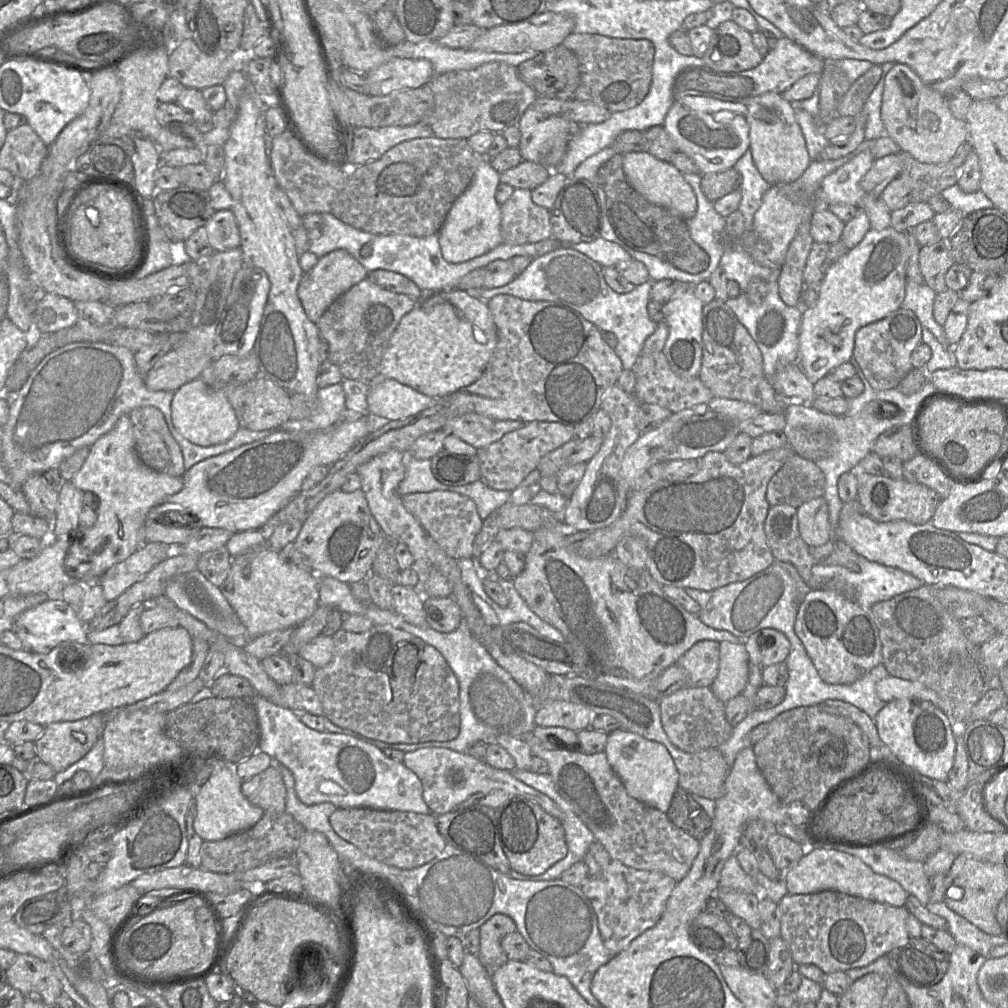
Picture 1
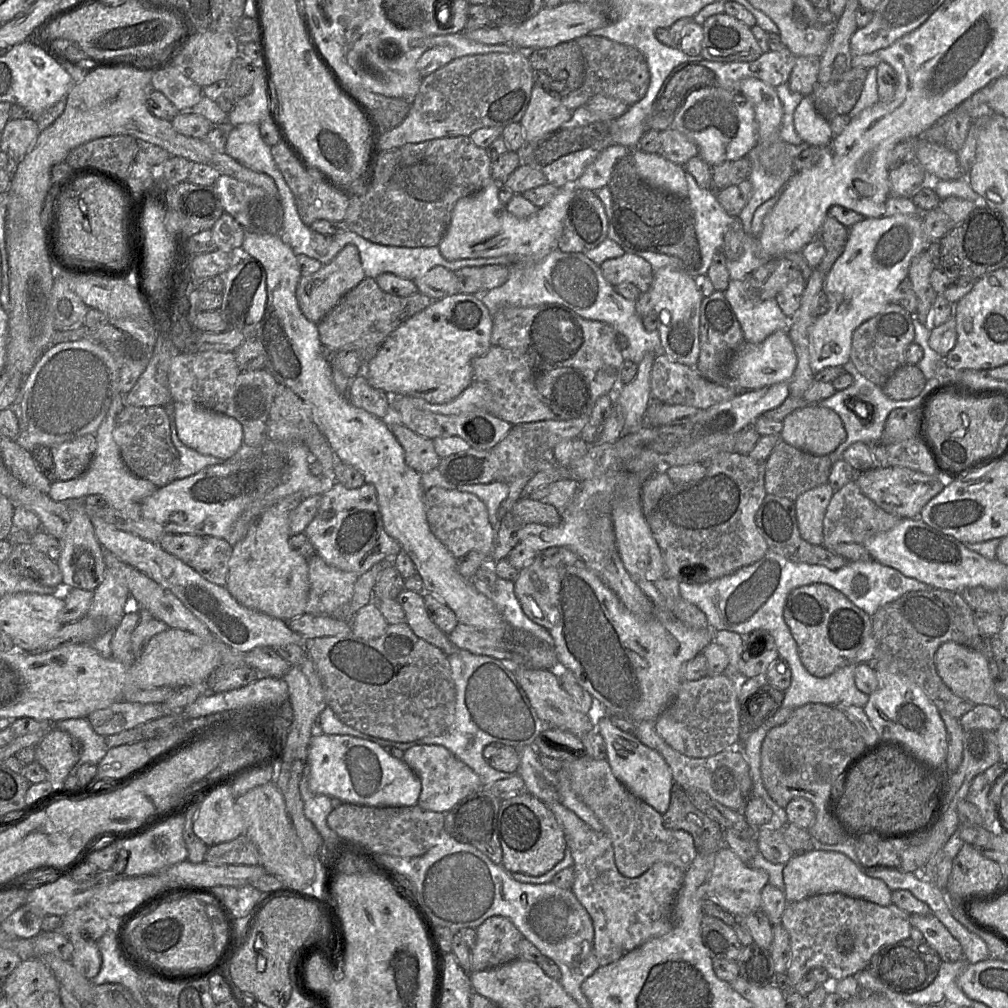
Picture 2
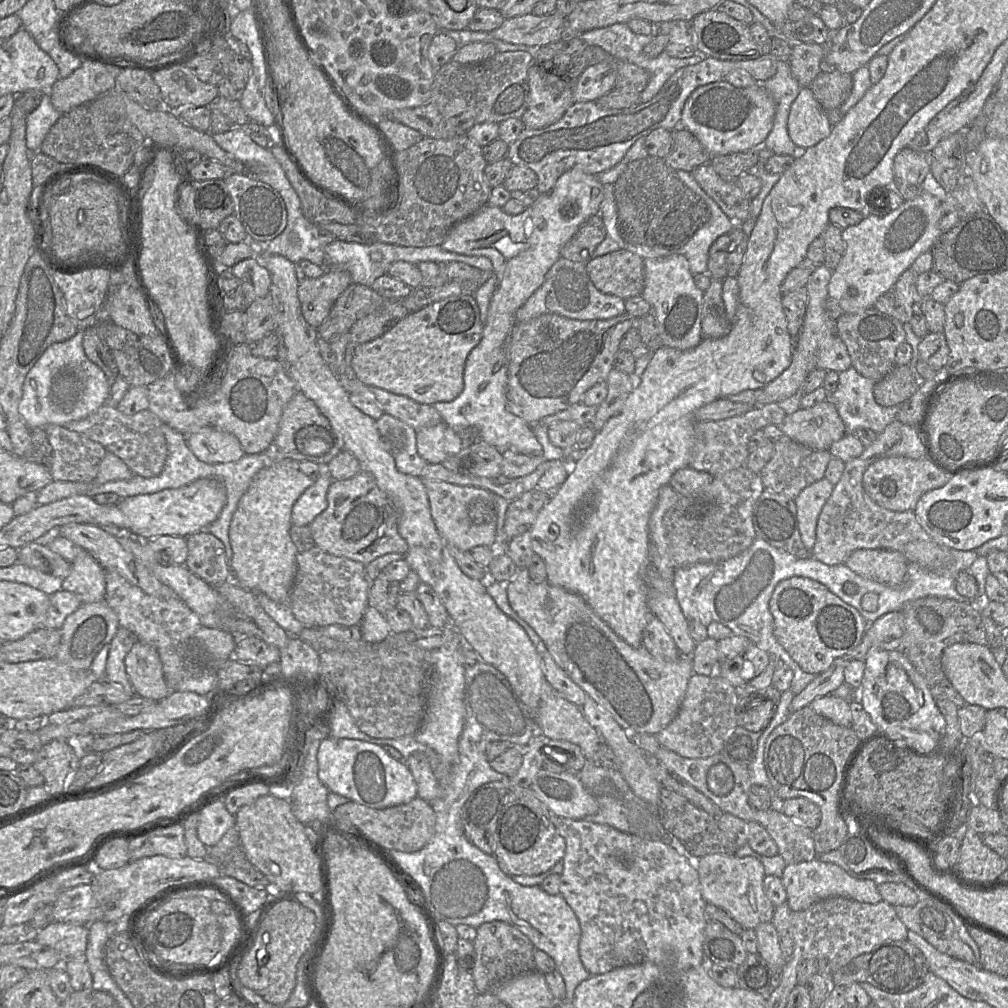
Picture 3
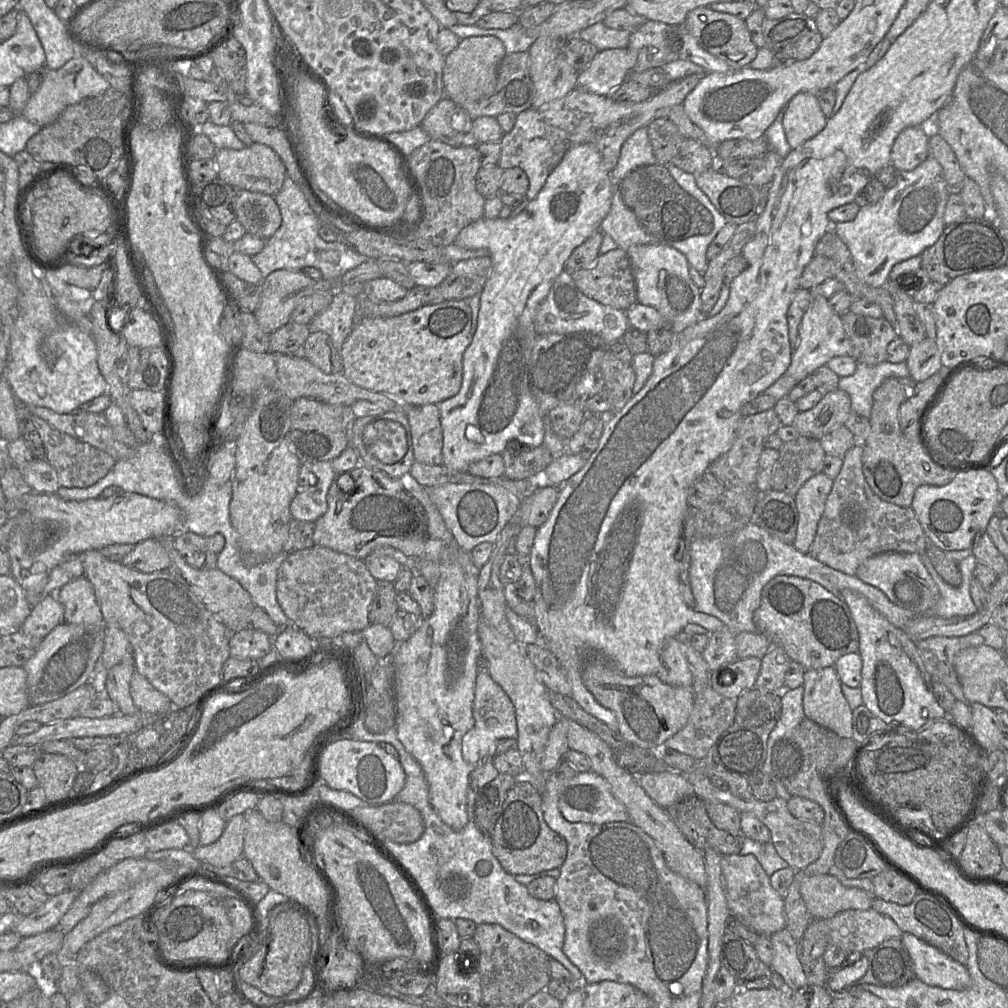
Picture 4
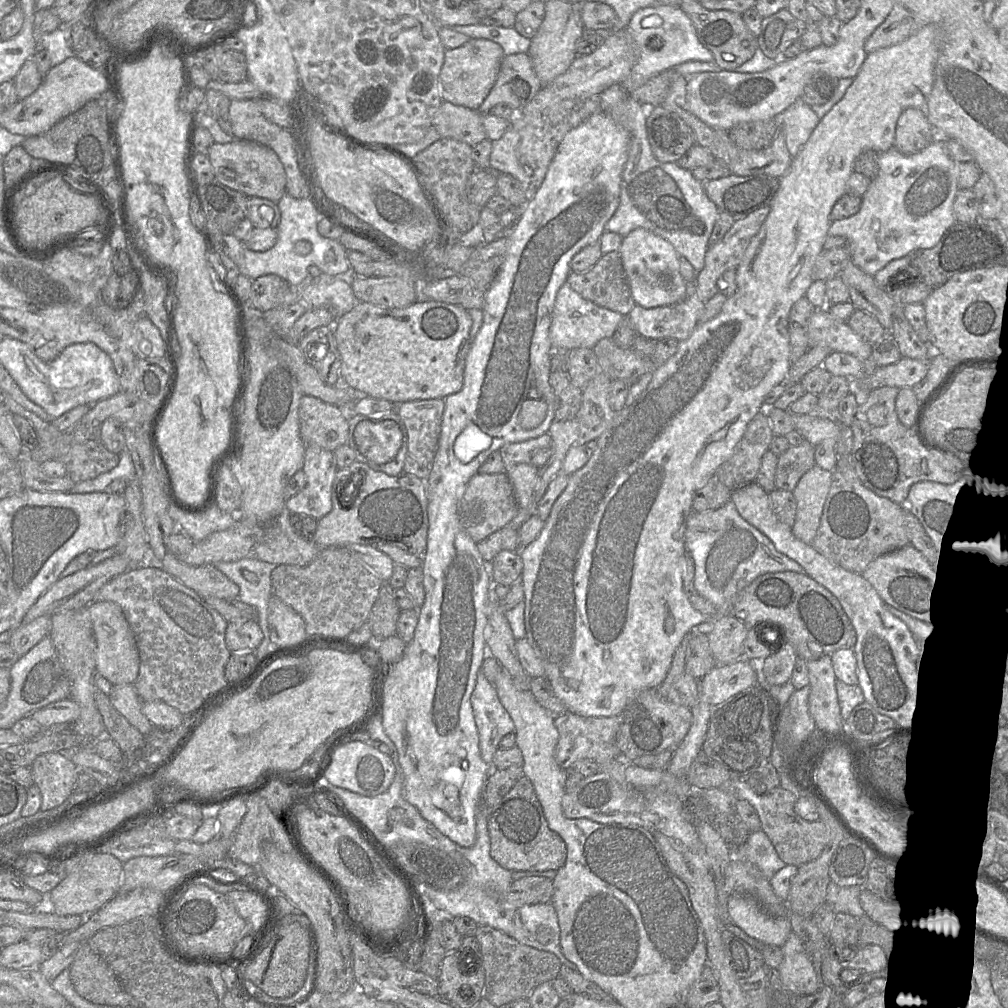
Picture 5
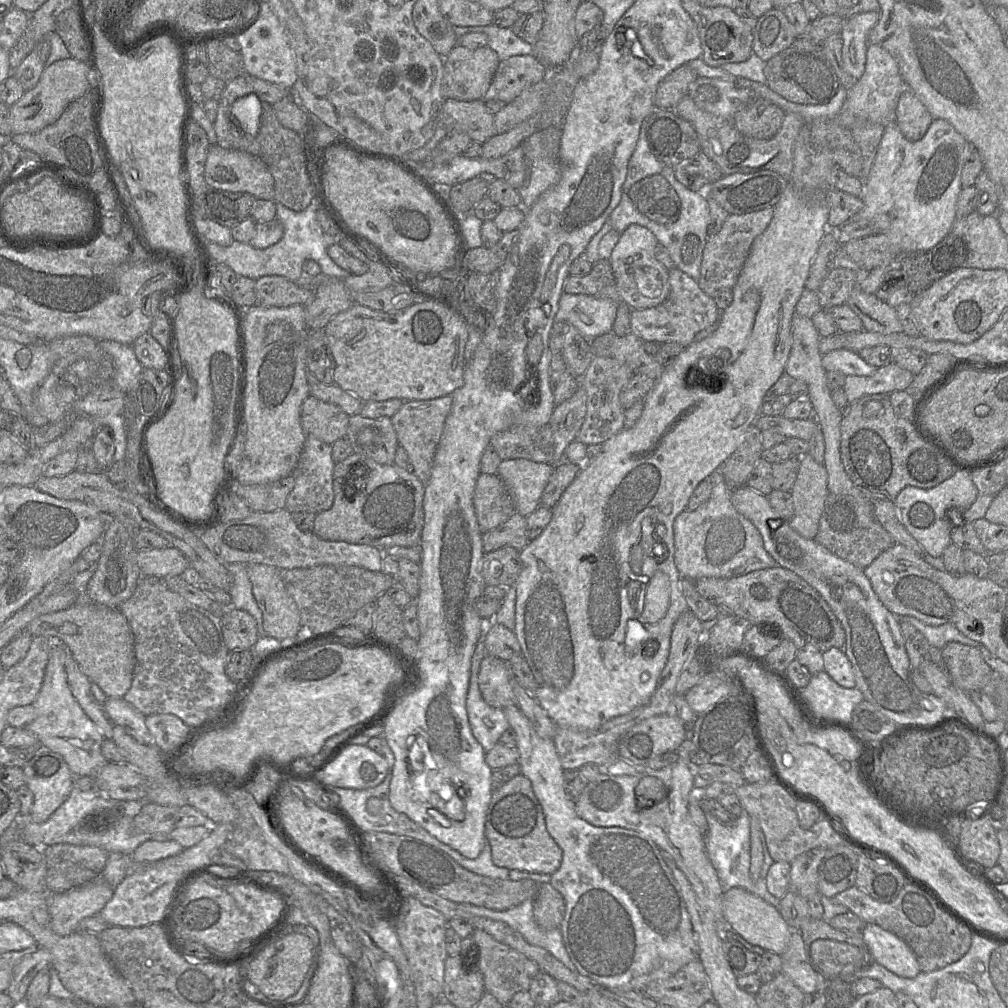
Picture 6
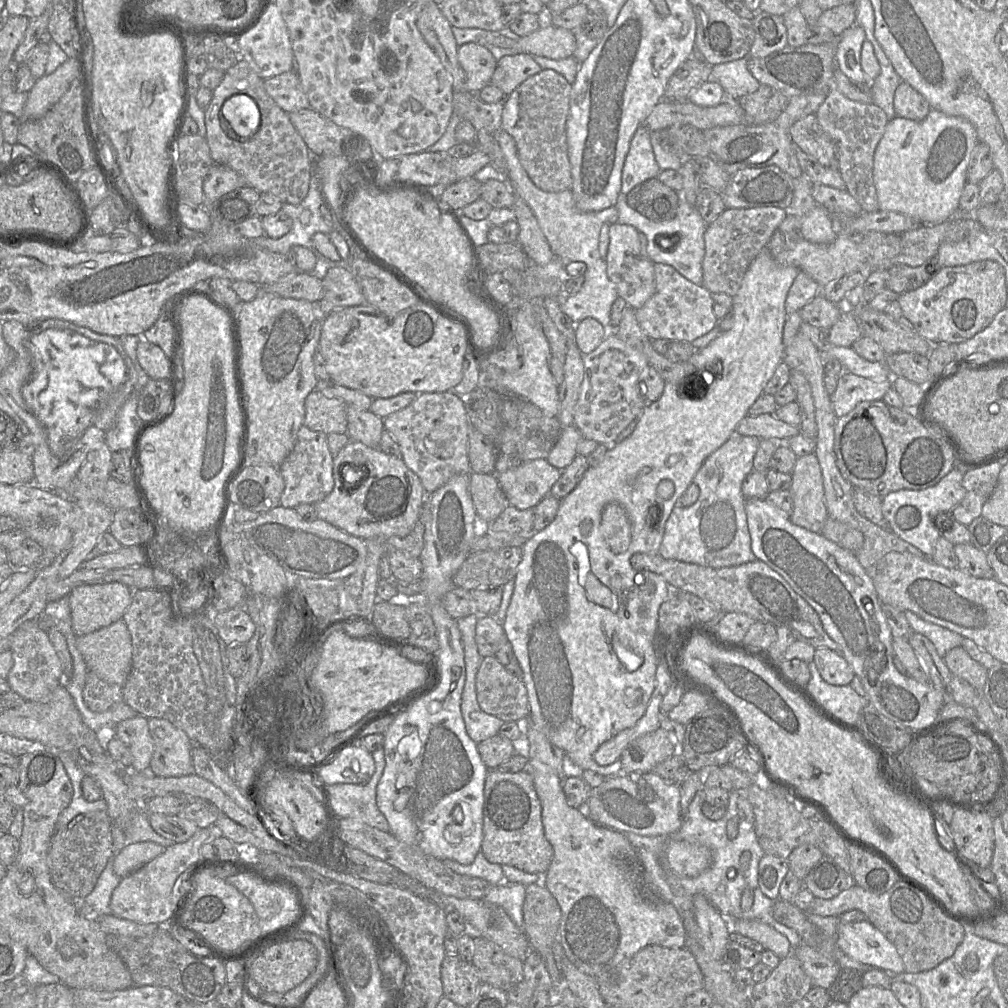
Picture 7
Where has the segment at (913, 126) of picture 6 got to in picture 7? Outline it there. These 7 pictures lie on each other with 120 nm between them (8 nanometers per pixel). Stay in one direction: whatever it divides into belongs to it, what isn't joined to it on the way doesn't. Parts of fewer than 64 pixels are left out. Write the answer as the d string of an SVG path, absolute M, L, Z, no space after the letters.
M902 81L894 94L896 117L922 121L931 110L928 101L908 83Z

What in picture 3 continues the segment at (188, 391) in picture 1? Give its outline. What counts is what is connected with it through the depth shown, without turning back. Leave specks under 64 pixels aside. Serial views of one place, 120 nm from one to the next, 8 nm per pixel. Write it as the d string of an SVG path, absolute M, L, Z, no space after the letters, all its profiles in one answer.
M212 427L195 431L186 440L194 455L208 464L234 462L246 454L233 434Z

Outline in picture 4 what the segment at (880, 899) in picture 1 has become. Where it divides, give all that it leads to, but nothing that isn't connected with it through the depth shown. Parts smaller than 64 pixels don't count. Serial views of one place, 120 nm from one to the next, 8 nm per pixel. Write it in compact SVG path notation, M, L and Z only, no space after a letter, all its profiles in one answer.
M829 873L803 880L800 893L809 913L816 919L829 919L850 909L867 910L875 898L862 889L845 887Z

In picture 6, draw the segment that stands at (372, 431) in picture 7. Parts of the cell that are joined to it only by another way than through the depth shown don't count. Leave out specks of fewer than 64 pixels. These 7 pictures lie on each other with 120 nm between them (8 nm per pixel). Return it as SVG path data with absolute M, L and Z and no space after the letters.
M361 414L351 415L345 438L355 453L371 458L378 464L394 465L399 444L389 417L372 419Z

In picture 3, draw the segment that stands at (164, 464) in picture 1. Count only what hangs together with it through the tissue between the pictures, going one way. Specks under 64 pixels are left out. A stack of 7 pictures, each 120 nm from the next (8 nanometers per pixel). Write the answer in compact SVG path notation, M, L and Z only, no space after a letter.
M103 405L86 418L72 421L64 427L100 443L107 451L119 457L133 474L151 478L162 472L168 455L162 424L159 417L149 409L125 415L116 407Z

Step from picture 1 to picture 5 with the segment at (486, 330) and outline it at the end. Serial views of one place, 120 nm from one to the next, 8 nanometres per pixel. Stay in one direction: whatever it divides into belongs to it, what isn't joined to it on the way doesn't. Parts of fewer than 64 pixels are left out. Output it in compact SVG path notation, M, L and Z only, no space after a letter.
M417 299L409 306L398 309L357 302L333 325L336 346L341 356L340 379L364 395L385 399L395 406L417 400L445 399L463 386L471 325L467 310L441 301Z

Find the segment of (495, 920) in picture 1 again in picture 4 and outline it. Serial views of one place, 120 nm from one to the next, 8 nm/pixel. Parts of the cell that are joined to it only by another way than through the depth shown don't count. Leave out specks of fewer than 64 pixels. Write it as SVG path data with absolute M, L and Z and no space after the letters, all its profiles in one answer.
M479 924L473 935L479 946L479 956L471 963L472 971L475 967L480 974L482 988L482 1002L484 1006L518 1006L529 1000L536 993L546 989L550 982L550 956L536 946L521 940L513 933L498 924Z

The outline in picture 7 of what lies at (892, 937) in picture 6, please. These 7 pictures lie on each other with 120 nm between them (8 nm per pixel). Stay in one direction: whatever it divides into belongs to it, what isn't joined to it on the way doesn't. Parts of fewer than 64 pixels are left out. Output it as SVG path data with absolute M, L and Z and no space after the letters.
M867 919L860 922L839 922L836 945L848 958L888 973L905 972L896 947Z

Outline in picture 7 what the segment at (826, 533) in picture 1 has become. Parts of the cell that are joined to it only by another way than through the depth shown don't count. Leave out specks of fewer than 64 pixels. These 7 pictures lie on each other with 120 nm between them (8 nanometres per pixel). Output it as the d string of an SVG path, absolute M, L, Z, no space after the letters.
M814 452L797 458L791 476L789 491L793 510L789 515L790 520L809 531L821 533L828 512L822 471Z

